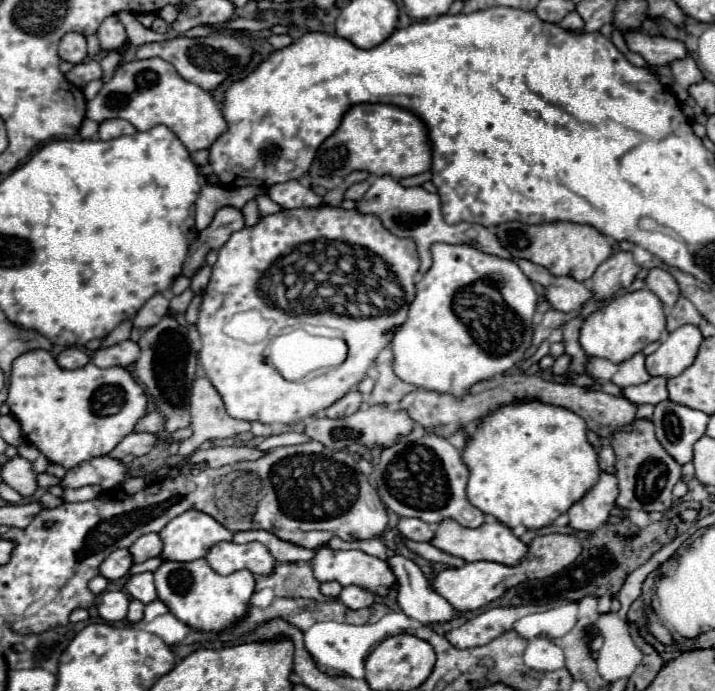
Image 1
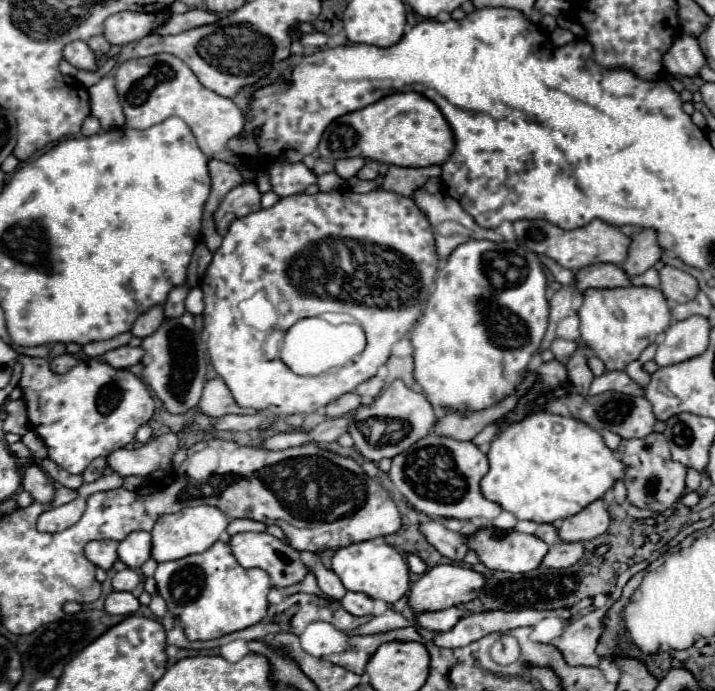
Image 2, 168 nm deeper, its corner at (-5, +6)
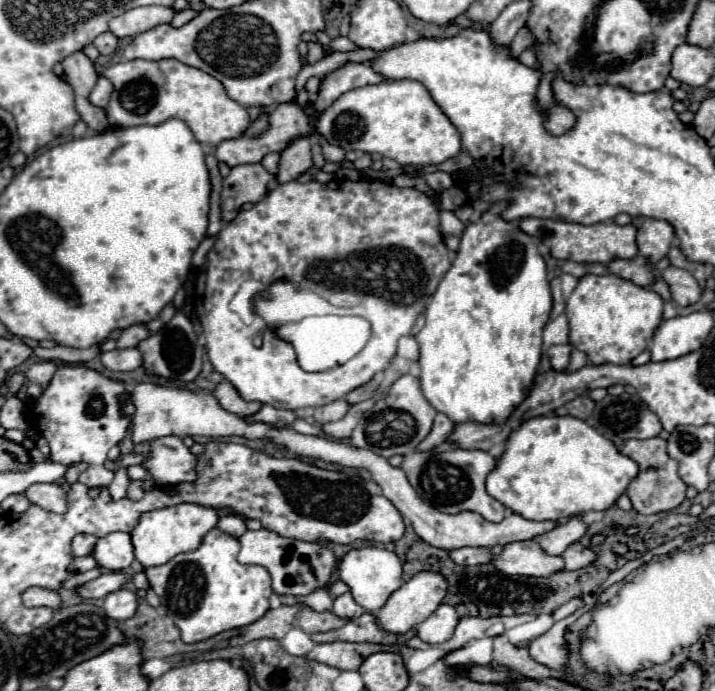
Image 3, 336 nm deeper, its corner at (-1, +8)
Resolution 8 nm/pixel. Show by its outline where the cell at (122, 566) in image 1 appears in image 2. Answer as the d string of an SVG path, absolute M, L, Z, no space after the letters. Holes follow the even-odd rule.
M90 541L84 553L96 567L108 571L118 561L118 541Z

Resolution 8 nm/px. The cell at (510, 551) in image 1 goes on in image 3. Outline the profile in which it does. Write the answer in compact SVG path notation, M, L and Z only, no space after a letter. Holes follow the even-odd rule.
M536 541L508 543L492 563L506 575L526 577L548 577L550 573L558 573L564 569L562 557L546 555Z

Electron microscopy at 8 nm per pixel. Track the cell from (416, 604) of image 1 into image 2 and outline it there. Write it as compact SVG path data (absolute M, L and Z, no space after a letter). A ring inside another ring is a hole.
M442 609L442 611L424 611L416 615L416 621L420 627L424 629L432 629L432 631L448 631L456 625L456 621L460 619L460 611L458 609Z

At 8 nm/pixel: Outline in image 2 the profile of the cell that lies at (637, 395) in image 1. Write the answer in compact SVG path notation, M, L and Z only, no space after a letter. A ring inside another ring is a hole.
M608 371L602 377L594 377L590 385L590 395L598 395L604 391L620 391L624 395L644 395L644 389L624 371Z

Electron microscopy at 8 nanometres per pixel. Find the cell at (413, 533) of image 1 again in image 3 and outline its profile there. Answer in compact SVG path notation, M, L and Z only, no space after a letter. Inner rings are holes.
M482 547L454 549L454 551L450 551L450 557L458 565L482 565L482 563L492 563L492 559L494 559L490 549L482 549Z

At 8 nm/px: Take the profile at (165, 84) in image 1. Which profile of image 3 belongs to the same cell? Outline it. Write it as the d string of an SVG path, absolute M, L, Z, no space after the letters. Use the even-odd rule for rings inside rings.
M176 59L124 61L106 67L102 75L114 85L114 93L106 105L108 123L112 129L160 125L168 119L180 119L190 127L200 143L216 147L220 141L240 137L250 127L248 109L232 101L218 79Z

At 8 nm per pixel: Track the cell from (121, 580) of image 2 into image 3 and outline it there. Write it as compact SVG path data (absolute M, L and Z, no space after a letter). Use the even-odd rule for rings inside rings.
M118 571L118 573L102 573L98 579L80 585L80 587L76 589L76 593L78 593L82 599L102 599L102 597L106 597L108 593L118 591L126 579L128 579L128 575L124 575L124 573L120 573L120 571Z

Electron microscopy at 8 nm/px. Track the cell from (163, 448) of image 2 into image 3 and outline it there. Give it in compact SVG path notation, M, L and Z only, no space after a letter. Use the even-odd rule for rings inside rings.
M162 437L152 441L152 453L144 467L162 487L196 481L196 455L190 453L180 437Z

